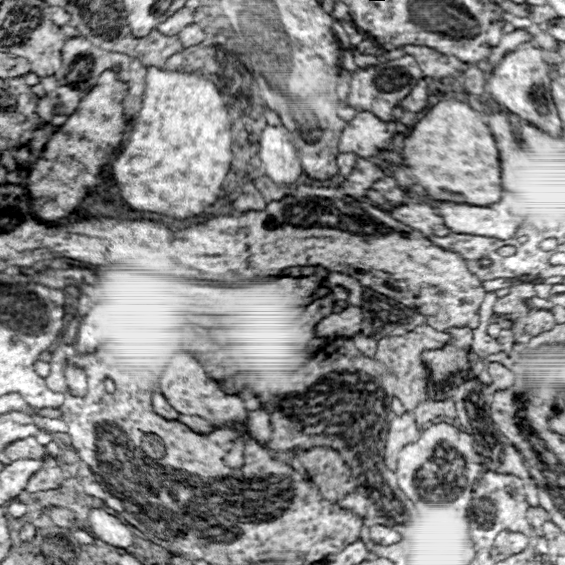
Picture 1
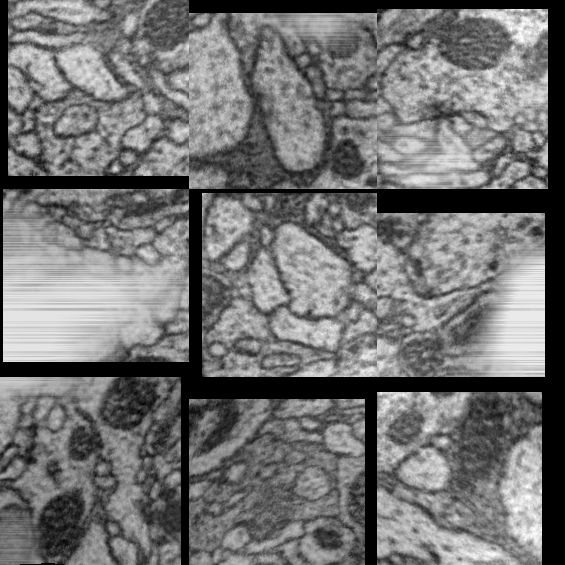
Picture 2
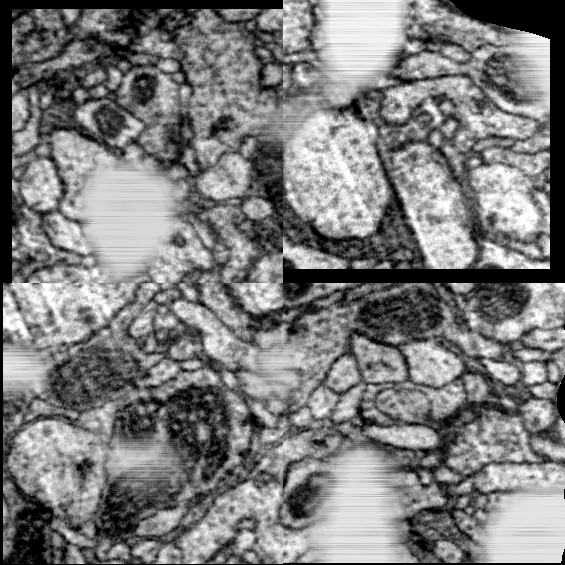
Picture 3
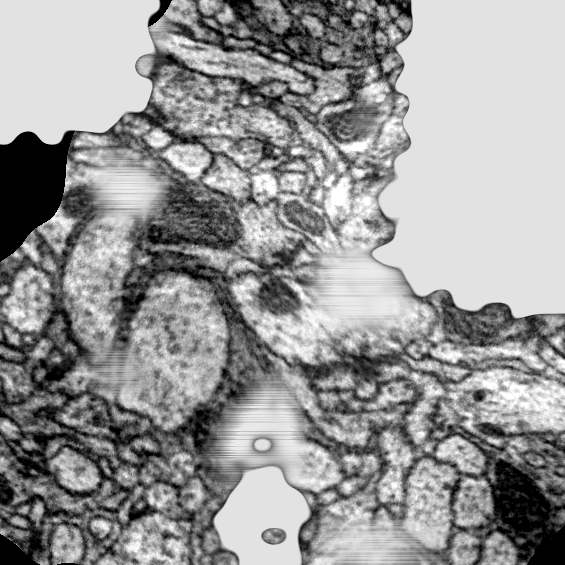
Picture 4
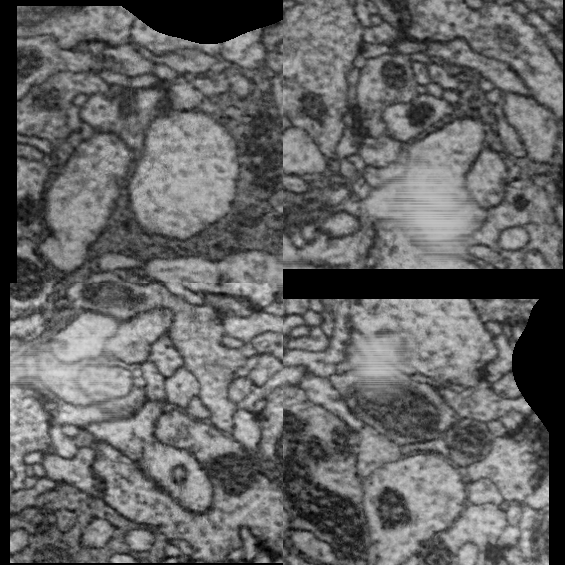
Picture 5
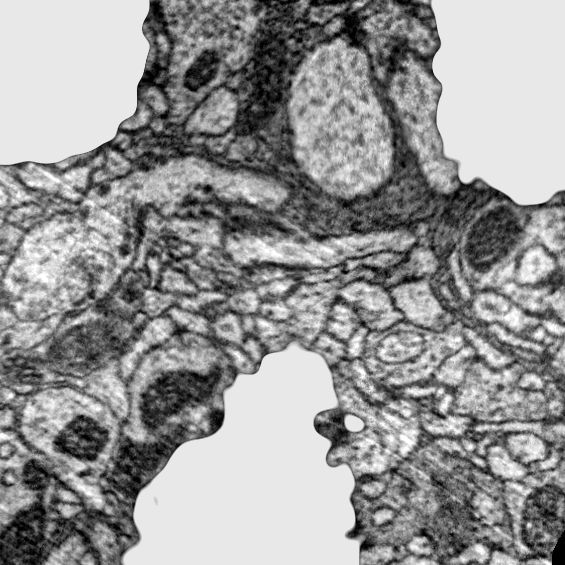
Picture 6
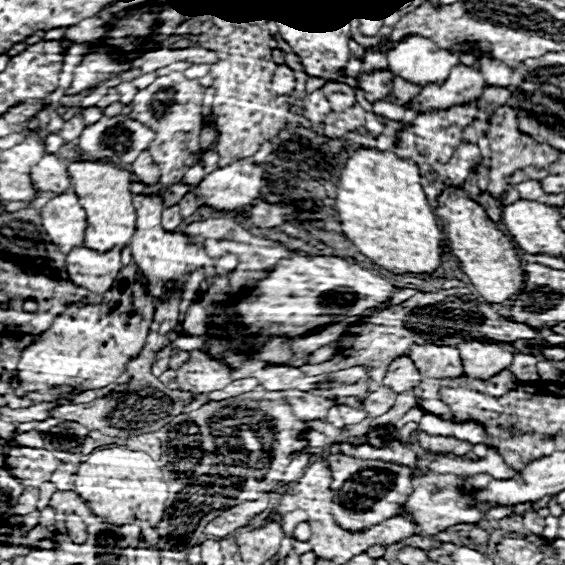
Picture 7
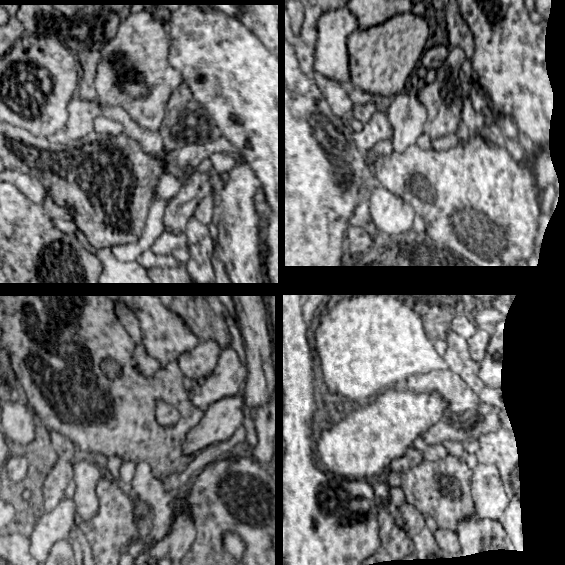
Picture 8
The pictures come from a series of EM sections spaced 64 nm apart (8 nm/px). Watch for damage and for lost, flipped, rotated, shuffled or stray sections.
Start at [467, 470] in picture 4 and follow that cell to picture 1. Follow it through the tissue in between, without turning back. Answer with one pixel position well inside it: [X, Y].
[499, 221]

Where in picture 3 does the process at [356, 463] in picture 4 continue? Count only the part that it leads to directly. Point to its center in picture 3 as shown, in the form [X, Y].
[181, 192]

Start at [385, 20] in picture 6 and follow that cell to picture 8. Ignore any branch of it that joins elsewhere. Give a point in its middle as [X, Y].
[468, 418]

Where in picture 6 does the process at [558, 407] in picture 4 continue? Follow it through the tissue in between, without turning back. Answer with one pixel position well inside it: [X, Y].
[71, 261]

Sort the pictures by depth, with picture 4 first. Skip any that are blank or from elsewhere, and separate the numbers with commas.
4, 7, 3, 5, 6, 2, 8, 1

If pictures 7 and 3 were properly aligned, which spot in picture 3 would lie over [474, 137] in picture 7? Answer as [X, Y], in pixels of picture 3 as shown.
[437, 107]

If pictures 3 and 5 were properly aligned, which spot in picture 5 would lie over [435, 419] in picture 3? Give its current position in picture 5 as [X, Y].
[69, 398]

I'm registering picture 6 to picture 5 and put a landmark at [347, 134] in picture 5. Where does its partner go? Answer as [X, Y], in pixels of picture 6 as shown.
[164, 97]

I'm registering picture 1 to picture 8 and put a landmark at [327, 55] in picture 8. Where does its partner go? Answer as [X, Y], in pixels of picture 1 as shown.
[467, 227]

